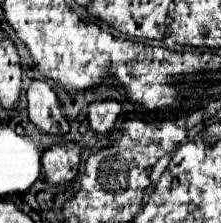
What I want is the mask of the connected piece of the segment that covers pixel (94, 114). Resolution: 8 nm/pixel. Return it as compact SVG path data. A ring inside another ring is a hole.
M95 101L89 105L89 125L95 133L107 135L115 131L115 121L121 115L121 103L119 101Z

